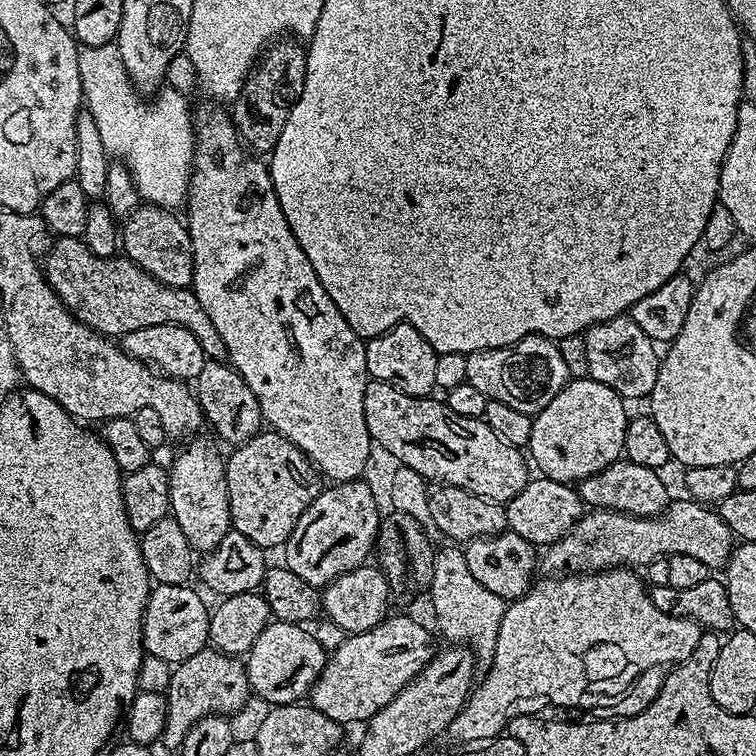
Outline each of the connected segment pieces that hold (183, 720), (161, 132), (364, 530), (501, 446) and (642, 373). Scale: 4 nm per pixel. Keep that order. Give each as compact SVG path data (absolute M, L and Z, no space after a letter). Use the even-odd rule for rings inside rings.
M209 646L202 649L194 658L186 658L186 662L175 665L168 683L168 713L159 743L172 750L179 749L186 738L190 726L207 716L231 717L232 712L240 712L253 690L248 684L248 670L243 659L217 652Z
M115 43L93 48L81 47L77 56L86 111L94 118L98 134L102 137L102 146L106 146L109 157L128 165L128 172L132 175L141 201L154 204L158 208L179 209L179 204L181 207L188 198L188 183L192 177L192 162L196 155L196 130L194 116L192 120L192 112L188 109L189 97L175 90L164 90L155 98L142 98L141 93L136 91L136 87L128 79Z
M363 479L348 480L325 487L318 494L318 498L314 498L306 514L298 518L298 526L294 526L290 538L282 545L282 553L284 552L282 564L294 574L298 574L302 582L310 582L316 588L323 589L331 580L336 580L342 574L369 563L368 555L371 554L372 547L380 536L382 511L380 512L379 506L376 505L376 496L372 493L371 486L364 483Z
M369 379L364 391L364 413L366 414L366 430L370 434L373 445L377 449L385 448L397 461L397 465L414 470L429 482L458 486L475 496L487 500L507 502L514 498L528 484L530 479L529 461L519 448L510 446L490 430L483 419L462 418L462 414L454 414L443 399L425 398L402 394L402 390L394 390L381 380Z
M631 315L615 316L606 322L598 322L583 333L586 354L590 357L588 376L610 386L610 390L623 396L625 401L651 397L654 382L658 382L658 370L662 359L656 341L652 340L632 320ZM656 351L658 351L656 353Z

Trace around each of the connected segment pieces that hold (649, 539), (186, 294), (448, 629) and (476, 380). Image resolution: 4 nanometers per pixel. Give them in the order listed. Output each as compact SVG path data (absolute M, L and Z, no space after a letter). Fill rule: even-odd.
M691 498L673 499L659 516L627 516L609 508L585 511L580 521L563 538L547 545L542 564L552 574L578 574L609 568L646 566L665 554L677 552L698 558L709 570L723 569L732 556L734 537L730 526L715 507L697 504Z
M61 236L49 247L42 267L48 284L73 317L96 332L119 338L145 326L180 325L198 339L207 359L223 361L227 357L222 336L196 293L189 288L168 287L158 282L128 257L98 258L81 237Z
M454 544L439 547L434 564L434 576L428 587L436 624L443 636L451 643L463 644L472 650L481 665L491 665L494 646L497 645L498 627L507 608L498 594L491 593L486 586L475 581L466 565L464 551Z
M527 336L517 344L487 348L466 355L466 383L482 390L488 400L506 402L522 414L535 416L568 385L570 377L562 362L559 343L547 336Z

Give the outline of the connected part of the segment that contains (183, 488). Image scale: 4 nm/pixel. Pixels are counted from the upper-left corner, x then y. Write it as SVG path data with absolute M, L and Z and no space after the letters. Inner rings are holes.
M192 438L183 445L184 449L176 456L176 461L168 468L170 482L170 515L182 526L190 542L193 553L207 554L213 552L226 538L232 528L228 487L224 473L225 457L212 444L201 438Z

